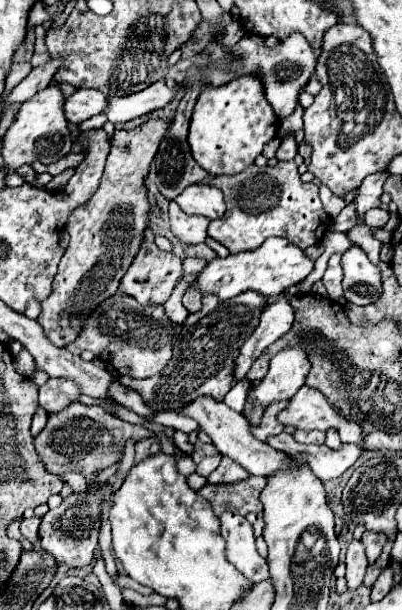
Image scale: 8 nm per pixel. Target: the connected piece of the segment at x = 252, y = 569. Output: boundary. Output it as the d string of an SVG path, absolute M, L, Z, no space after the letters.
M222 513L220 531L226 539L226 557L228 561L250 581L258 583L260 579L268 579L266 559L258 555L254 545L252 525L246 517L236 513Z

